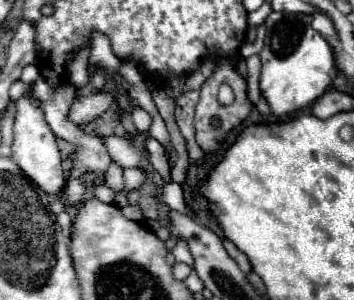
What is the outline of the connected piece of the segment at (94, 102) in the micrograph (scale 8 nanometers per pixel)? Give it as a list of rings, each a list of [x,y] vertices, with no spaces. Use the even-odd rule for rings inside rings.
[[[97,92],[91,96],[75,98],[71,104],[71,110],[69,110],[69,118],[75,124],[85,126],[85,124],[93,122],[95,118],[99,118],[113,102],[115,102],[115,92]]]

